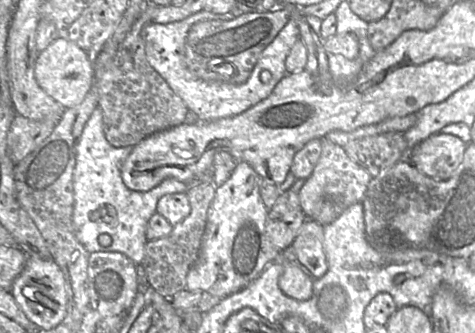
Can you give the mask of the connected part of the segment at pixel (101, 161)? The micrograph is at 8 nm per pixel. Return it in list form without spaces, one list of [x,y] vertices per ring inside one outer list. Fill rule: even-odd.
[[[97,106],[74,146],[72,224],[76,239],[89,254],[120,253],[138,266],[148,242],[147,224],[156,212],[158,200],[165,195],[186,193],[189,184],[170,179],[147,192],[129,190],[121,178],[121,167],[132,148],[114,148],[107,142],[103,132],[103,113]],[[102,234],[111,236],[112,242],[107,247],[99,244],[98,238]]]

